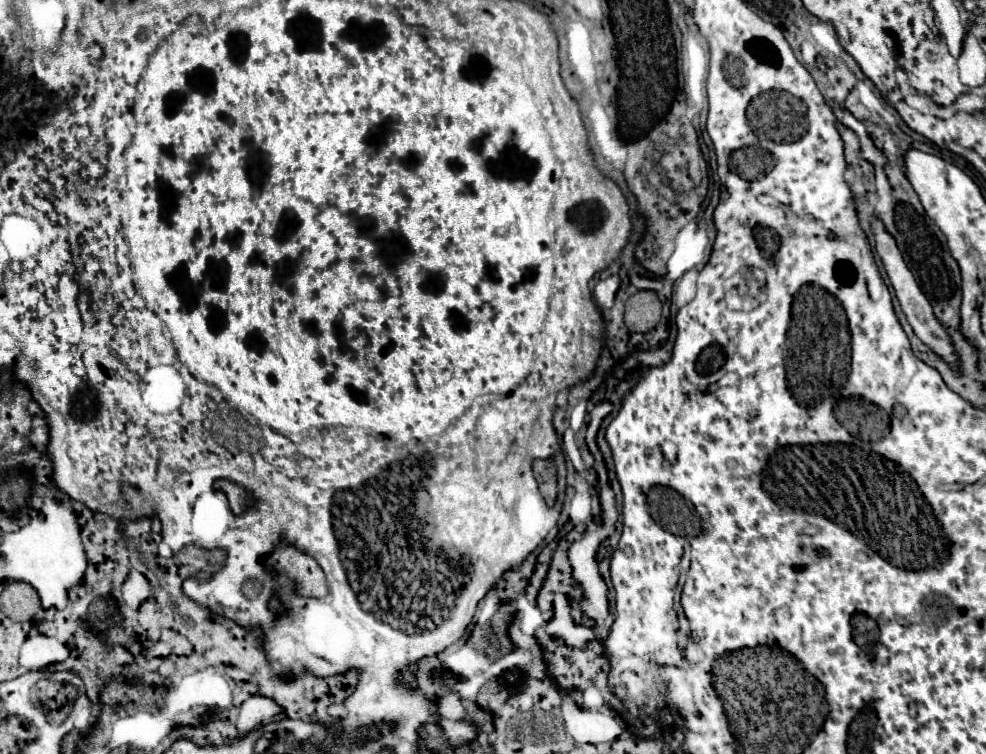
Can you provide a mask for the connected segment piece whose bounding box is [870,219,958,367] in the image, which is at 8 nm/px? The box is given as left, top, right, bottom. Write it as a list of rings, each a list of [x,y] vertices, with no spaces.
[[[874,219],[872,225],[870,225],[870,229],[872,229],[874,237],[876,237],[876,251],[878,251],[880,259],[882,259],[882,263],[884,263],[884,269],[886,269],[890,281],[892,281],[892,287],[894,287],[896,297],[898,297],[898,301],[900,301],[900,307],[902,307],[902,311],[904,311],[908,323],[912,325],[914,333],[916,333],[916,335],[918,335],[918,337],[920,337],[920,339],[922,339],[922,341],[924,341],[934,353],[938,353],[946,363],[950,363],[952,367],[958,365],[956,353],[952,351],[952,341],[948,339],[946,331],[942,329],[942,325],[940,325],[938,319],[934,317],[934,313],[932,313],[932,305],[930,305],[930,301],[926,299],[926,295],[920,291],[920,287],[918,287],[914,275],[908,271],[908,267],[906,267],[906,263],[904,263],[904,259],[902,259],[902,253],[900,253],[900,249],[896,247],[894,237],[886,231],[886,227],[882,225],[880,219]]]

